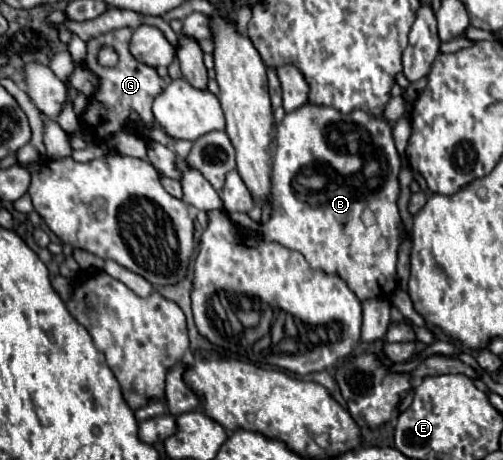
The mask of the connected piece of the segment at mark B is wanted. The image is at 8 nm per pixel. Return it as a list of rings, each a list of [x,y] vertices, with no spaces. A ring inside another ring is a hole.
[[[304,104],[286,114],[276,128],[272,168],[274,204],[270,220],[260,226],[262,240],[296,250],[312,268],[340,276],[360,300],[384,294],[390,298],[398,288],[396,258],[402,244],[402,220],[398,212],[400,168],[402,162],[394,146],[392,126],[386,120],[374,120],[374,116],[358,110],[342,114],[336,108]],[[366,212],[372,214],[370,224],[364,220]]]

